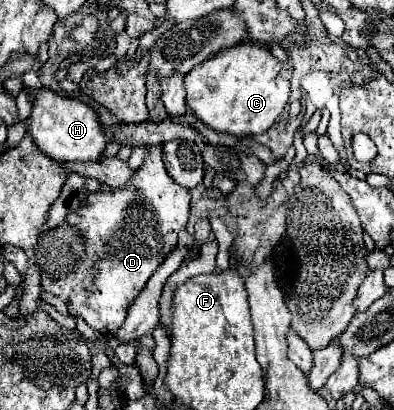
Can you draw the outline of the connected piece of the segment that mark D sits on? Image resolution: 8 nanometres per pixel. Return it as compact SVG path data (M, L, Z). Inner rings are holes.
M148 145L148 155L142 167L134 171L134 179L124 187L102 185L80 203L78 211L66 215L64 223L78 227L86 239L86 259L70 275L42 275L40 285L62 299L70 315L82 317L90 327L102 333L118 331L138 291L176 247L178 235L188 223L188 213L190 191L176 185L166 173L162 145ZM96 233L98 237L94 239Z

